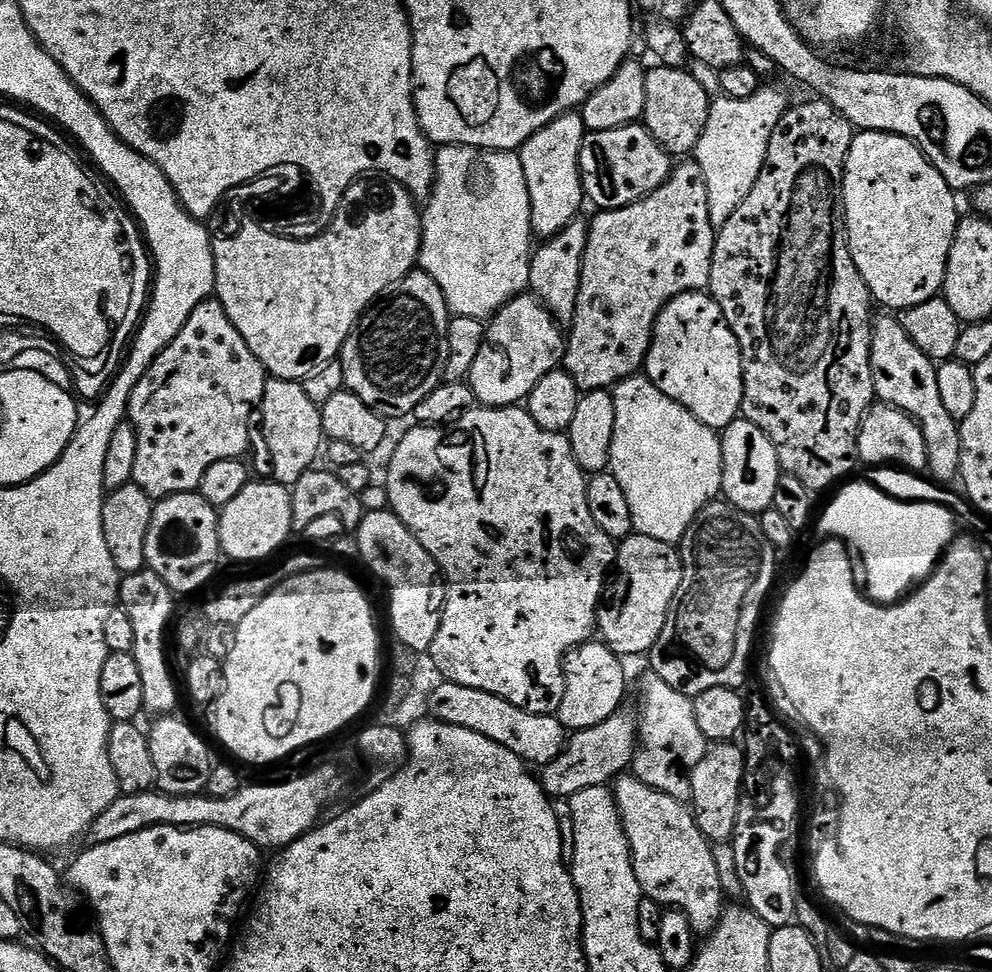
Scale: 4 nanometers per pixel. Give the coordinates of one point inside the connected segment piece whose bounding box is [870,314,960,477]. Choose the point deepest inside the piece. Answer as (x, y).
(903, 377)

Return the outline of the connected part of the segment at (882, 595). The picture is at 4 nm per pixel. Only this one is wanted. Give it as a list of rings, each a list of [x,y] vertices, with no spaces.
[[[848,482],[842,487],[840,494],[829,504],[820,526],[828,532],[826,534],[831,534],[845,544],[856,583],[863,588],[868,599],[877,604],[897,603],[916,584],[919,575],[930,568],[934,556],[943,557],[955,537],[956,518],[948,518],[946,512],[932,506],[894,504],[866,486],[854,486]]]

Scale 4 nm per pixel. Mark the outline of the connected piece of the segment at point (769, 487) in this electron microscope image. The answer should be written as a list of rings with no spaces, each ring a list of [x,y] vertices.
[[[738,418],[729,428],[723,429],[722,458],[722,496],[738,510],[759,514],[772,507],[774,490],[778,490],[778,478],[782,474],[774,442],[754,422]]]

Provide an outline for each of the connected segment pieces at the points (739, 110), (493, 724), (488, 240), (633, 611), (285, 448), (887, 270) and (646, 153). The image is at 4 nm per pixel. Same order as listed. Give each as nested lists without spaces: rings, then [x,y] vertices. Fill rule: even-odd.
[[[762,86],[754,94],[750,94],[750,98],[730,98],[720,94],[709,103],[706,126],[696,143],[694,163],[702,170],[702,178],[706,178],[710,222],[716,229],[730,222],[730,214],[734,214],[734,210],[738,210],[738,206],[746,202],[746,194],[754,190],[754,182],[758,182],[764,169],[766,150],[770,146],[774,126],[778,126],[778,122],[789,107],[790,99],[788,100],[787,94],[780,88],[768,88],[768,86]]]
[[[441,682],[438,690],[434,690],[434,694],[429,698],[426,711],[431,719],[441,720],[443,724],[450,726],[474,730],[474,734],[482,734],[498,742],[498,746],[506,746],[506,750],[510,750],[532,766],[554,762],[554,758],[562,754],[565,744],[570,739],[570,733],[562,726],[559,715],[543,716],[527,712],[506,702],[506,698],[498,698],[486,690],[474,690],[470,686]]]
[[[445,144],[437,147],[434,152],[436,162],[436,179],[432,181],[432,190],[427,197],[428,205],[424,208],[424,221],[420,224],[418,235],[420,238],[419,271],[430,274],[434,282],[442,290],[446,298],[446,306],[452,316],[465,316],[475,320],[487,321],[496,315],[509,300],[529,291],[530,262],[534,251],[534,237],[532,235],[532,219],[530,218],[530,190],[526,186],[526,170],[522,170],[522,162],[516,152],[489,152],[481,154],[477,149],[465,148],[462,144]]]
[[[631,535],[619,541],[616,549],[615,567],[628,579],[628,593],[613,616],[601,615],[598,620],[598,632],[603,643],[615,656],[629,658],[651,653],[658,642],[662,630],[672,612],[672,603],[676,600],[678,586],[682,586],[684,563],[679,547],[675,544],[658,542],[658,538]]]
[[[268,378],[264,381],[264,400],[258,409],[258,424],[259,420],[264,427],[264,444],[268,447],[268,456],[272,459],[271,479],[285,486],[296,484],[298,478],[302,478],[302,474],[309,472],[317,463],[316,455],[319,452],[321,455],[326,440],[320,405],[310,402],[299,379]]]
[[[857,131],[852,138],[852,145],[848,151],[848,157],[844,163],[844,191],[842,193],[842,207],[844,209],[844,231],[848,233],[848,249],[854,258],[854,266],[858,266],[858,274],[866,282],[873,301],[880,304],[884,310],[903,310],[922,306],[922,302],[937,299],[941,295],[944,286],[944,275],[950,258],[950,246],[954,242],[956,227],[962,219],[962,212],[956,209],[957,193],[942,178],[939,170],[926,158],[926,154],[915,144],[913,140],[907,140],[901,136],[895,136],[889,132],[862,132]]]
[[[640,122],[627,124],[618,130],[588,132],[582,142],[580,177],[584,194],[600,210],[625,208],[654,194],[654,190],[667,182],[673,167],[673,157]]]

